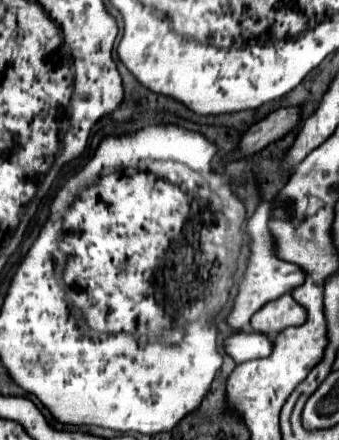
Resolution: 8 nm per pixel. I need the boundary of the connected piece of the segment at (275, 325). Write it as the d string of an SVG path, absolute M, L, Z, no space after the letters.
M282 295L268 305L264 305L252 317L252 329L276 337L282 329L290 325L302 325L306 321L306 309L294 301L294 297Z

